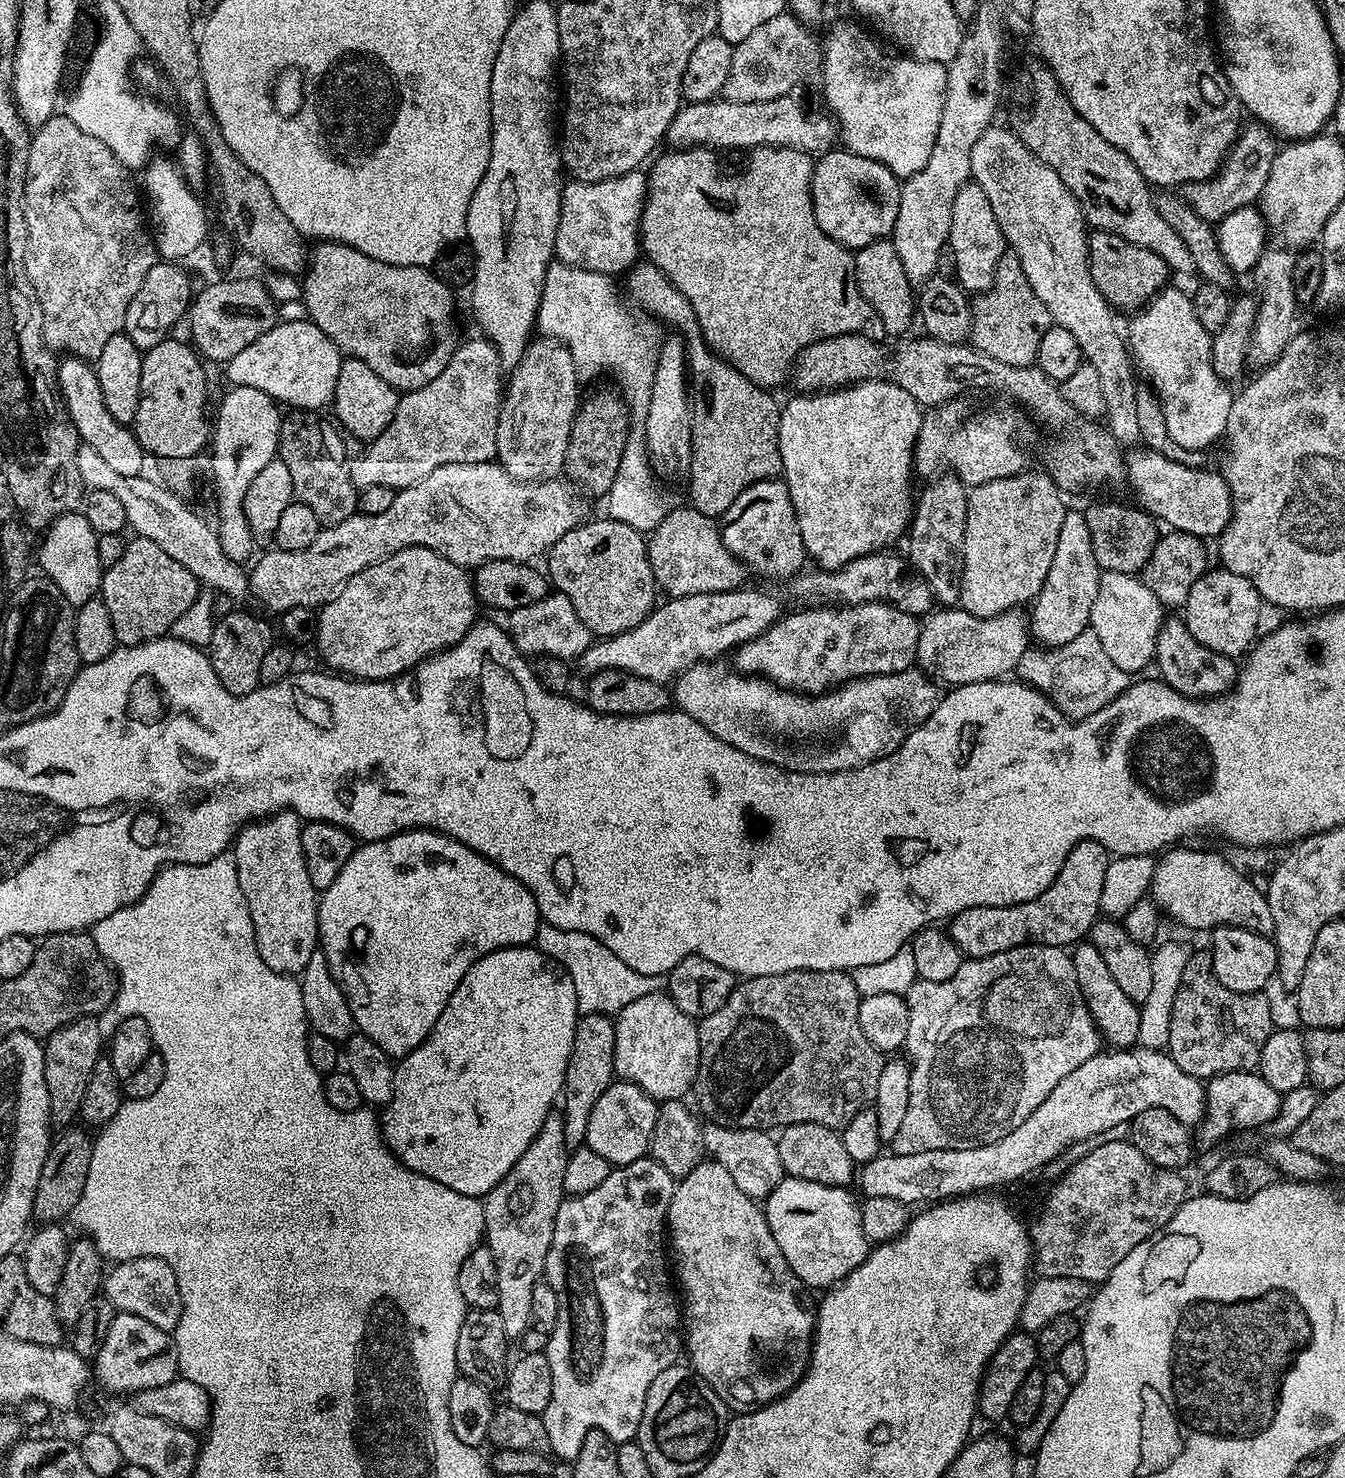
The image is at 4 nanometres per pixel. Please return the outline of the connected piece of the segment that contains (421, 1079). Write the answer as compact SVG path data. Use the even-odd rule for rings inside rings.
M535 946L518 948L499 948L497 952L486 954L466 970L458 990L446 1002L442 1014L438 1014L438 1022L430 1030L428 1037L414 1049L410 1055L403 1057L395 1065L394 1094L388 1104L383 1105L379 1117L380 1131L384 1134L384 1142L388 1149L400 1159L400 1163L422 1174L426 1178L434 1178L434 1182L442 1182L442 1186L450 1186L450 1190L458 1190L458 1194L485 1197L522 1158L526 1146L534 1142L538 1130L542 1130L542 1122L546 1122L548 1113L553 1111L555 1102L564 1091L564 1079L570 1062L570 1050L574 1046L574 1030L578 1013L576 1011L576 995L574 982L570 982L570 974L557 960L552 960Z

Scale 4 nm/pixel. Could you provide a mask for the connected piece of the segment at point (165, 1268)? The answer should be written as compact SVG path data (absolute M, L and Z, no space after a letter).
M143 1256L133 1260L121 1259L109 1268L112 1269L109 1272L107 1269L102 1280L102 1292L103 1295L107 1296L109 1302L116 1307L117 1313L129 1312L138 1318L146 1318L146 1322L154 1322L154 1326L158 1326L166 1333L171 1333L176 1329L184 1309L184 1303L180 1297L178 1282L174 1278L174 1270L170 1270L170 1266L164 1260L158 1259L157 1256Z

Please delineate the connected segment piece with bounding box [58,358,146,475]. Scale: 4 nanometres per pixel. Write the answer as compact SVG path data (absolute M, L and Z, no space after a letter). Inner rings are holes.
M64 358L58 364L58 391L64 401L81 441L94 448L99 457L119 474L141 475L145 471L144 447L136 441L136 434L126 424L119 424L102 402L102 386L98 386L95 367L79 358Z

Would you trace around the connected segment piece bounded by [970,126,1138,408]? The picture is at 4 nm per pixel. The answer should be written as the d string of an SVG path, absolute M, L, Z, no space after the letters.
M990 126L974 142L974 150L970 150L971 179L982 186L986 198L990 198L990 210L994 210L994 218L998 218L998 226L1002 230L1007 247L1022 262L1022 270L1038 298L1042 298L1042 306L1050 310L1055 327L1070 330L1078 341L1084 360L1098 370L1100 398L1112 408L1132 408L1132 394L1138 387L1138 376L1128 350L1126 340L1116 329L1117 313L1102 298L1098 286L1094 286L1094 278L1090 278L1088 269L1089 229L1082 210L1070 190L1058 178L1058 174L1050 166L1041 162L1026 145L1020 141L1015 131L1007 132L1004 128Z

